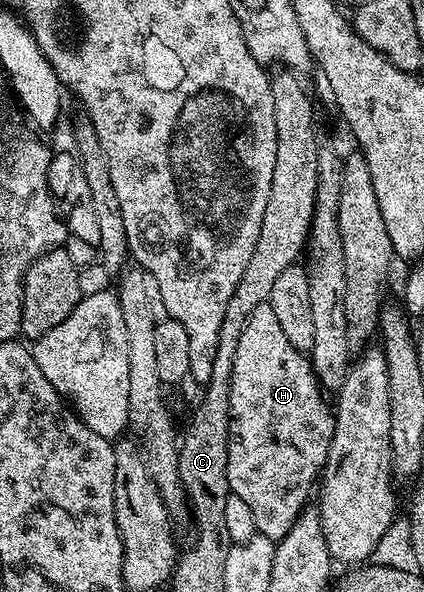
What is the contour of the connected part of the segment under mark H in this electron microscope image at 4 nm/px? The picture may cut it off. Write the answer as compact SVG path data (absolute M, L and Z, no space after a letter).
M264 302L263 304L259 304L259 308L255 308L255 312L251 312L251 320L247 320L247 328L243 328L243 336L239 336L239 348L235 348L235 364L231 368L231 408L229 409L229 443L227 444L227 480L229 481L231 493L235 496L239 496L239 500L244 500L251 508L257 533L264 536L264 538L270 538L274 544L283 536L287 536L287 532L291 532L291 524L295 524L297 517L310 505L309 493L311 493L312 490L314 493L315 487L318 485L325 468L327 452L329 451L331 436L333 434L334 411L331 409L330 403L328 406L321 397L323 397L323 391L313 371L313 363L309 361L304 353L295 349L291 342L287 340L287 336L279 326L279 321L269 307L269 303Z

